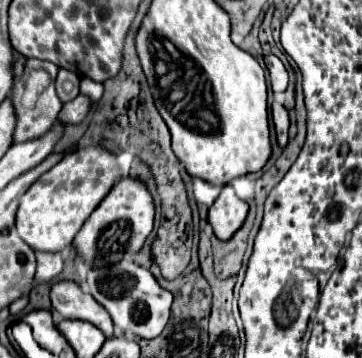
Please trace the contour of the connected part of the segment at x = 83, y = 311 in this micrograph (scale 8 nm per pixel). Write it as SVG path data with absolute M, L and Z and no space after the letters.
M58 281L50 291L52 307L60 313L62 319L82 319L98 327L106 337L112 337L112 319L108 311L90 295L72 281Z

